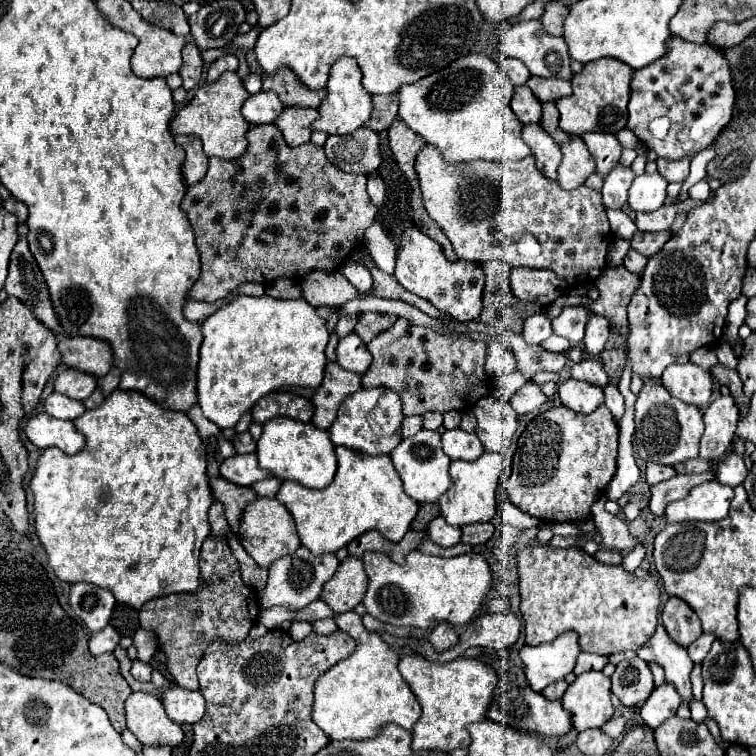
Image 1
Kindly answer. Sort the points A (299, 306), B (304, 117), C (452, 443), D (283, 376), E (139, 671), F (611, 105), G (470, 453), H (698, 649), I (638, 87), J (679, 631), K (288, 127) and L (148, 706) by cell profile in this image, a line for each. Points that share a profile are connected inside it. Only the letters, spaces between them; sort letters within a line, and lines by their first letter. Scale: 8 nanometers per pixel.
A D
B K
C G
E
F
H
I
J
L

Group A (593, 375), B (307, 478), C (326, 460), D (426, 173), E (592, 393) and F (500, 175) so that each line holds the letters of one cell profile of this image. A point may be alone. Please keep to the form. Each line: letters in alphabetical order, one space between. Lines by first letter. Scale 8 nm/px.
A
B C
D F
E

